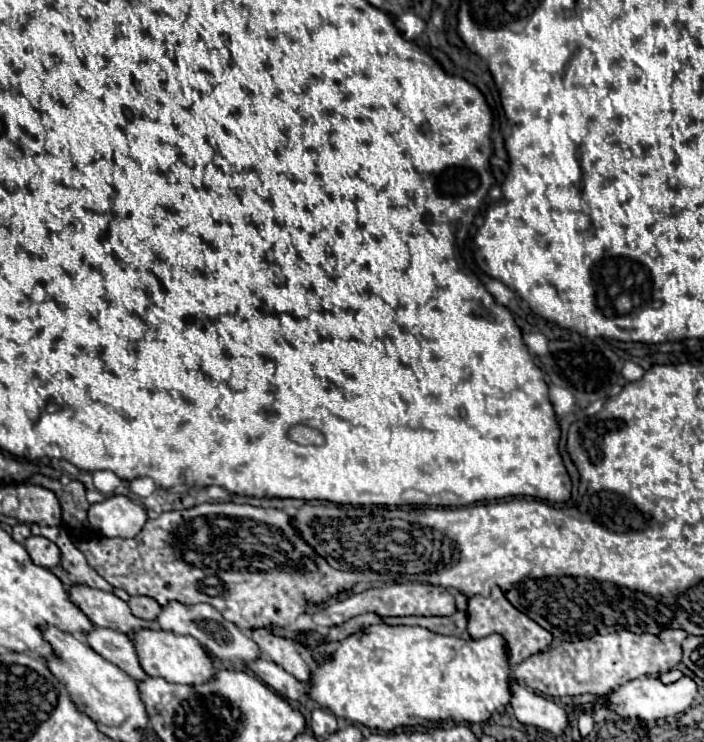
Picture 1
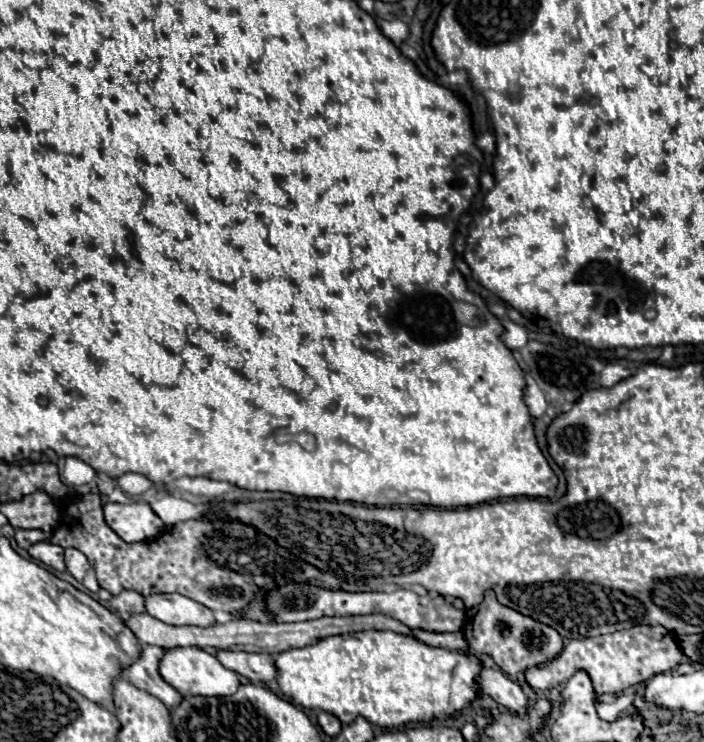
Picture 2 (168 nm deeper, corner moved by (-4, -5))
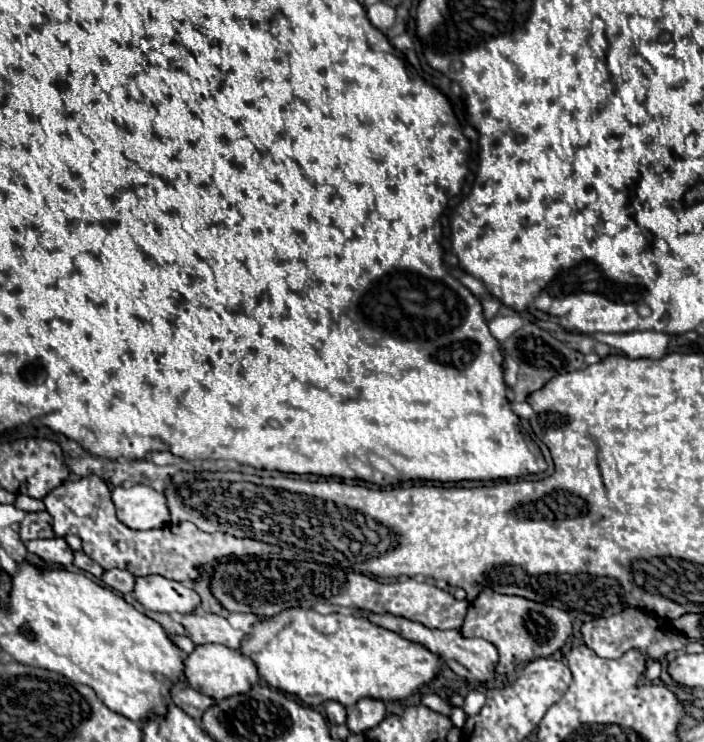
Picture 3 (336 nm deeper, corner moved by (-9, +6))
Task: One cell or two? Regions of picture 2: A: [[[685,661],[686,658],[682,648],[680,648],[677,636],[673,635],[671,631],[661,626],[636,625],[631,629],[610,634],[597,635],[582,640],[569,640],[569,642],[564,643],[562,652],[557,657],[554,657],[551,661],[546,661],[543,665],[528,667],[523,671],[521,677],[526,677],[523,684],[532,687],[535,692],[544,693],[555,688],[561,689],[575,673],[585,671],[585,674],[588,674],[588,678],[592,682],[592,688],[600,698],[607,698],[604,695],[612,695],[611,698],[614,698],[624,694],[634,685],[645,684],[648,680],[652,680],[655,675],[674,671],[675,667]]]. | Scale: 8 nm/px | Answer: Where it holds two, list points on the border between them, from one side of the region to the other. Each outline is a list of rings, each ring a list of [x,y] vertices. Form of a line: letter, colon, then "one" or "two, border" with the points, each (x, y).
A: one

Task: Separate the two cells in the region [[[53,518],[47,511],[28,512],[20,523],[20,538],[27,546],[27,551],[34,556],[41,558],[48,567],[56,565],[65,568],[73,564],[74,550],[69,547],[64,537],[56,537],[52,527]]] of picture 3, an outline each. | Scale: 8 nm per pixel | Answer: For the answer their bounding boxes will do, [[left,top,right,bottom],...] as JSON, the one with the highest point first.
[[20,511,56,544],[26,537,74,568]]

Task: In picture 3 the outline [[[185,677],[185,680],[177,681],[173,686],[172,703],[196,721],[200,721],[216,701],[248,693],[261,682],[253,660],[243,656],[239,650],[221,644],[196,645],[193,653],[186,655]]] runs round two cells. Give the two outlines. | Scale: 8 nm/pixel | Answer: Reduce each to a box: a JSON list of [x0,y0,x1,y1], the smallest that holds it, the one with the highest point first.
[[185,644,261,701],[172,680,216,721]]

